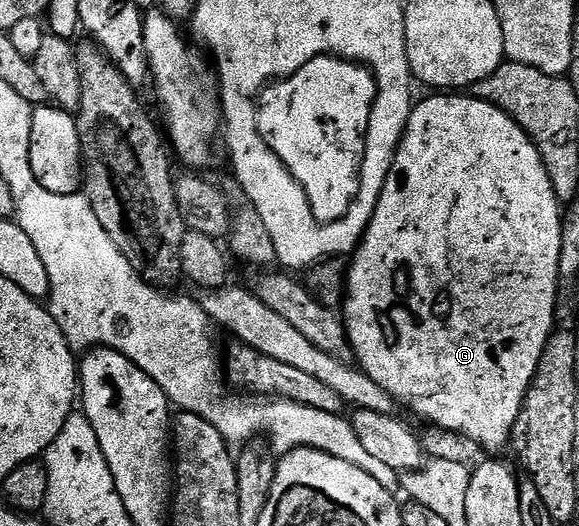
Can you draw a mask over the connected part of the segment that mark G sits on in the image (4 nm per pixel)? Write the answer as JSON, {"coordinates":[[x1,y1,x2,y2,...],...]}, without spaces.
{"coordinates":[[462,96,434,97,438,98,426,98,423,102,421,99,410,114,406,131,400,140,398,151,394,157,392,172,388,172,388,180,384,184,384,192,380,192,380,200,376,204,376,212,372,212,372,220,364,232,362,241,358,244,358,249,352,255,352,261,349,263,346,276,346,300,344,303,346,335,350,338,350,349,353,357,358,357,356,359,357,365,369,378,376,380,376,384,380,384,380,388,384,388,384,392,388,392,388,396,392,396,395,403,402,405,403,402,416,417,423,418,424,421,431,422,432,425,439,426,442,430,451,430,454,434,463,434,464,437,471,438,476,445,483,446,486,450,502,450,510,442,510,433,513,432,514,425,517,422,519,425,520,419,523,417,526,393,538,371,538,365,542,359,546,342,556,329,556,311,560,305,560,299,558,299,558,294,560,295,558,269,560,268,560,236,562,235,563,207,560,205,556,192,552,188,552,180,548,176,548,168,544,168,542,157,536,148,536,144,519,128,516,120,512,120,498,106,488,104,484,100,473,96,467,96,467,98,458,98]]}

